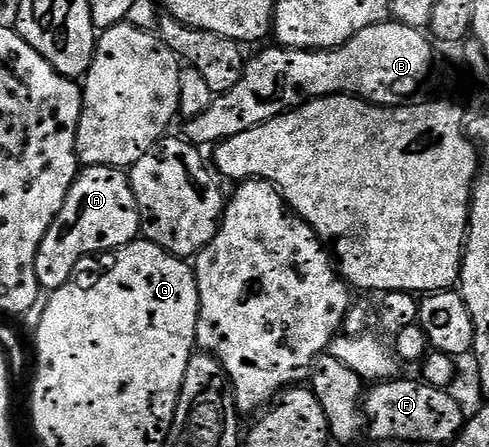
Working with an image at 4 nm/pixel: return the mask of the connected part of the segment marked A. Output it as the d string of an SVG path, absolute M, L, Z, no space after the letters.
M114 165L81 168L66 195L66 203L62 203L62 211L58 211L50 231L46 231L36 256L34 271L41 290L62 287L84 257L94 257L97 253L128 245L140 236L140 212L129 174Z

